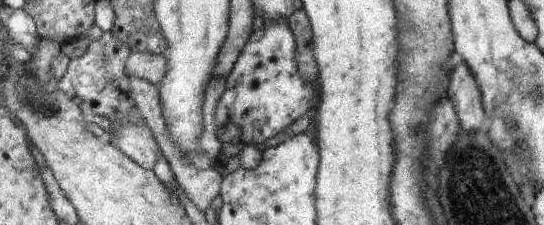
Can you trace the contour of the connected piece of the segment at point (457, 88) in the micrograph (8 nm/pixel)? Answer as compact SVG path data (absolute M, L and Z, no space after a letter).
M457 58L456 68L450 75L446 95L453 102L462 131L485 131L488 119L482 104L481 92L474 74L467 64Z

